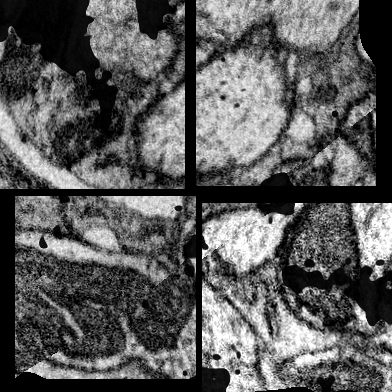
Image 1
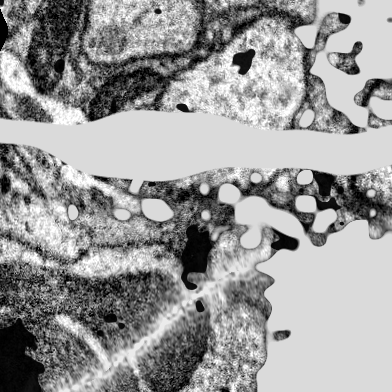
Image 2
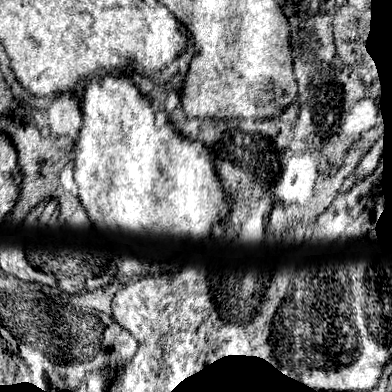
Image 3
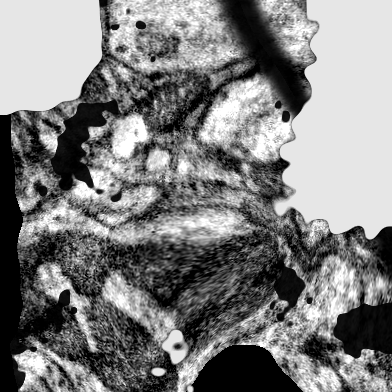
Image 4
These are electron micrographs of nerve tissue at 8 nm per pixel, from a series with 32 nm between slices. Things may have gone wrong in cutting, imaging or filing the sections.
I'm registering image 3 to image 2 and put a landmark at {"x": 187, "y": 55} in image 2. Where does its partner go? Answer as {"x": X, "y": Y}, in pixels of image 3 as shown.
{"x": 188, "y": 120}

